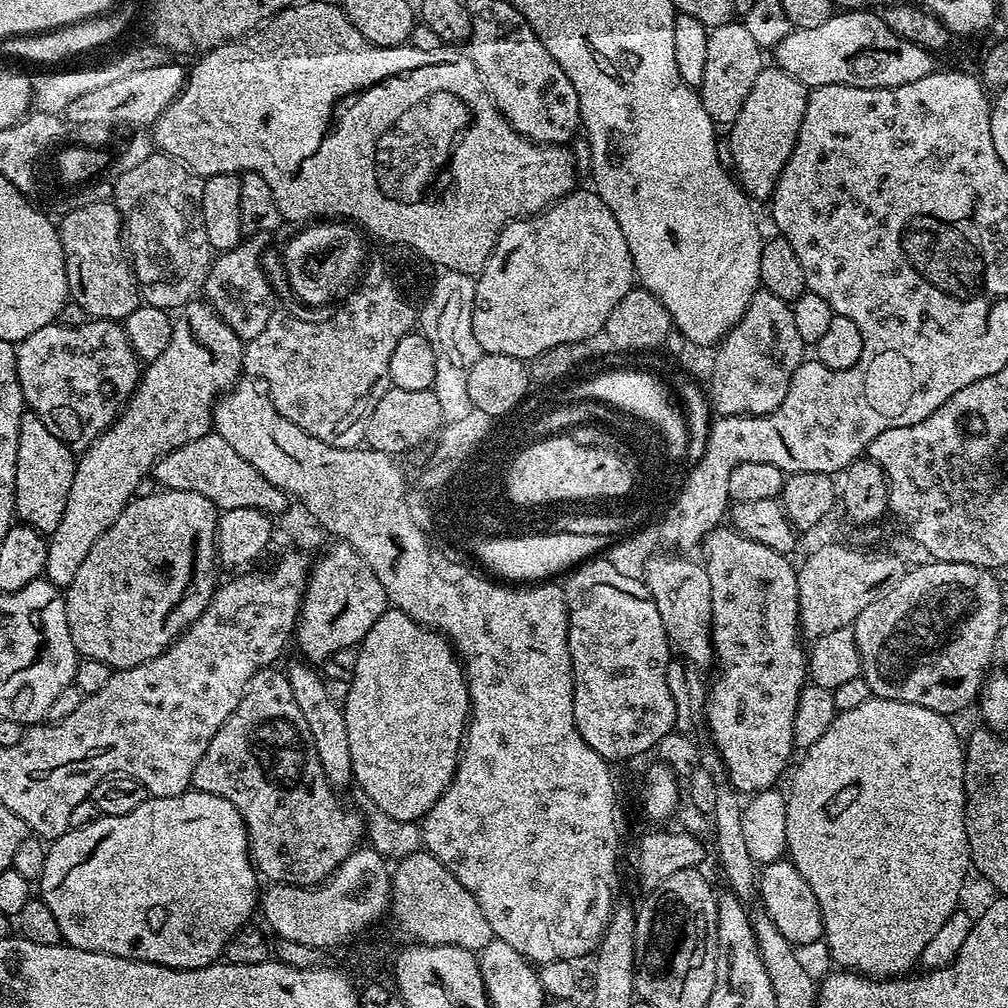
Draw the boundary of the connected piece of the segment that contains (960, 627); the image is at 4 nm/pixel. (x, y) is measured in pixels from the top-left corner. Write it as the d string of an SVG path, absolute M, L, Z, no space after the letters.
M927 562L920 564L917 568L909 567L901 576L900 581L890 590L886 590L877 600L870 602L862 614L854 621L854 638L858 642L858 654L860 655L860 671L864 681L870 686L873 697L882 700L901 700L914 706L922 706L926 710L953 714L960 712L967 704L975 705L980 695L981 688L984 687L986 677L994 664L994 657L997 655L996 639L1002 618L1006 615L1004 608L1004 596L1000 593L1000 584L995 580L991 571L970 566L969 564L959 564L958 562Z

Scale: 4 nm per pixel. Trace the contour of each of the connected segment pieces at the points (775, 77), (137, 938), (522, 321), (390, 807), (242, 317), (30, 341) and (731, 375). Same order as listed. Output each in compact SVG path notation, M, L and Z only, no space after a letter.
M766 66L758 74L754 86L750 86L750 94L746 94L738 118L730 125L728 152L732 155L731 167L740 187L753 201L767 201L776 189L776 180L796 145L798 130L806 114L808 93L809 89L798 82L798 78L775 66Z
M189 790L177 796L154 796L144 800L142 806L130 810L130 814L97 815L96 819L86 826L69 828L58 839L51 841L47 849L46 866L38 881L38 896L54 913L63 943L78 950L101 952L127 960L144 960L147 964L161 964L167 968L205 968L208 964L215 964L221 959L224 948L233 934L251 921L248 919L251 918L252 911L255 908L257 911L258 908L258 873L248 851L248 831L244 819L230 802L226 802L226 798L218 798L218 794Z
M573 190L557 200L551 208L537 212L536 215L522 220L514 220L501 230L494 250L488 256L488 261L484 263L484 269L475 277L474 338L478 338L481 353L490 356L502 354L503 356L513 356L519 360L531 362L546 350L550 350L562 342L587 341L588 336L594 335L595 332L599 333L603 329L606 318L610 318L610 310L614 310L614 306L618 306L618 302L622 302L622 298L634 287L632 255L626 246L626 238L622 238L622 226L618 226L618 218L614 218L610 206L606 206L606 202L602 202L602 198L595 190L580 191Z
M389 607L370 626L370 630L364 635L364 639L358 645L358 662L356 669L351 672L350 683L347 685L348 697L342 700L344 717L346 718L346 735L350 738L350 762L352 763L352 778L355 787L360 787L368 795L371 807L378 812L390 814L390 818L399 820L419 821L442 798L442 794L450 786L450 782L456 773L456 764L460 760L460 750L464 743L464 734L468 727L468 683L464 681L464 670L460 657L456 655L451 644L439 632L426 628L410 618L399 608Z
M241 239L236 248L219 253L213 259L202 289L212 311L244 342L253 340L266 327L274 311L272 288L264 277L264 268L260 265L260 244L256 240L259 239Z
M92 318L77 328L68 328L64 324L53 322L42 326L42 330L34 330L34 334L19 341L15 349L18 382L22 386L24 403L34 416L39 412L119 413L122 402L132 395L142 375L142 361L130 346L123 323L114 320Z
M757 291L742 318L715 349L716 356L714 352L711 361L714 374L706 384L711 411L721 416L769 416L782 406L794 370L805 363L804 351L806 345L794 326L791 303L769 292Z

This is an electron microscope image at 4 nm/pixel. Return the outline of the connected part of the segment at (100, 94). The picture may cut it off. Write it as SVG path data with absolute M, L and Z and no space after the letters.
M173 62L153 66L148 70L136 70L126 74L125 77L115 79L105 87L99 87L98 90L83 95L82 98L75 99L67 108L67 123L72 126L81 124L151 126L164 113L170 101L183 90L185 79L186 68Z

